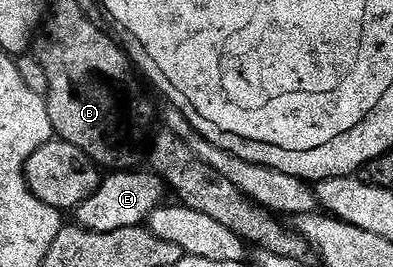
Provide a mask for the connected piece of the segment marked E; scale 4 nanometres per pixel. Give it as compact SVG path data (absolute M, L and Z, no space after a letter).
M129 171L113 172L117 173L111 174L110 177L109 174L102 176L101 186L82 205L77 206L75 210L75 216L77 216L76 224L80 228L92 233L110 233L120 229L136 229L144 226L148 222L149 216L166 200L164 197L165 193L167 197L167 186L156 173L152 171L144 171L145 173L125 173Z

